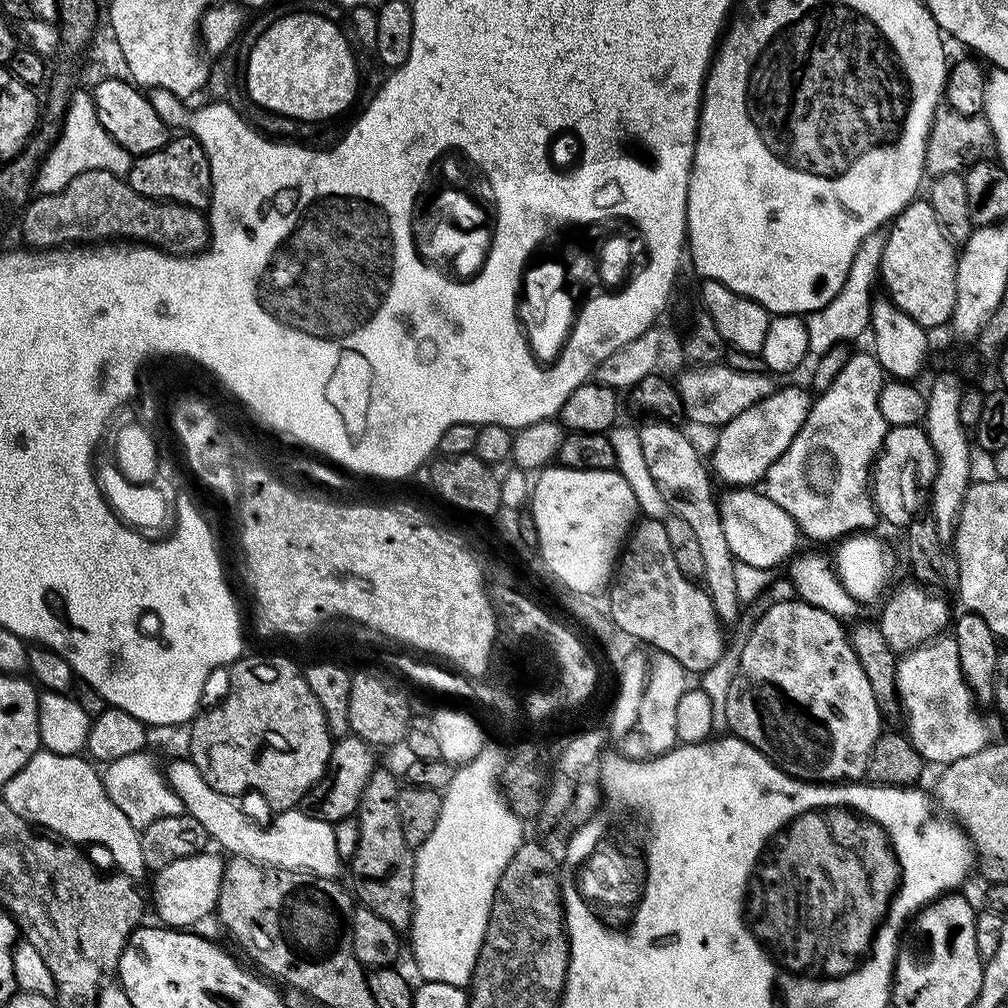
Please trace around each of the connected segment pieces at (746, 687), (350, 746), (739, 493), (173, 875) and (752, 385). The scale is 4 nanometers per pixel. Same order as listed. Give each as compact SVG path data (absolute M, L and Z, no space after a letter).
M795 598L788 601L773 603L754 626L753 633L746 642L746 648L741 654L741 665L738 666L737 676L729 687L728 704L725 706L725 718L727 731L739 740L745 740L747 744L753 744L768 760L780 767L787 776L793 776L795 780L806 780L817 784L835 784L837 782L856 782L867 773L868 759L874 750L876 740L882 731L882 715L874 698L870 681L866 671L859 662L858 654L849 640L849 629L842 620L826 610L815 608L806 601Z
M351 734L339 737L332 745L322 778L304 795L303 811L331 825L339 820L355 817L356 808L360 805L360 799L366 790L366 782L370 782L372 773L378 768L375 754L377 755L373 745L367 744L362 738Z
M733 487L719 499L722 530L726 530L726 543L737 561L747 566L776 570L779 564L787 565L797 555L798 529L794 518L782 510L763 491L755 487Z
M209 851L178 859L155 873L154 908L165 927L182 930L193 927L194 923L215 911L221 890L225 861Z
M719 363L707 366L688 366L688 369L680 377L675 377L674 383L678 394L682 398L682 406L689 421L692 419L696 424L716 424L715 426L723 426L738 417L738 414L742 414L744 410L748 410L755 403L762 402L763 399L766 399L766 397L777 390L777 382L775 383L771 379L775 380L771 375L764 372L739 373L738 370L730 369L723 363Z

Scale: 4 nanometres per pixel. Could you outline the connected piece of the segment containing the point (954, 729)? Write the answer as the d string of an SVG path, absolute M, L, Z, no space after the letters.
M941 634L914 651L903 653L896 662L896 684L903 715L908 715L906 735L929 765L958 762L958 758L978 754L978 750L993 743L992 724L980 717L972 687L962 672L955 635Z

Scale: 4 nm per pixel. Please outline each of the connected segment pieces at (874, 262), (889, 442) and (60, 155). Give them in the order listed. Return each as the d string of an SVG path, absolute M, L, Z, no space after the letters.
M887 229L872 231L862 240L862 246L855 252L847 280L843 283L842 290L831 300L826 307L809 313L805 317L807 326L808 350L811 355L819 357L835 344L849 343L869 331L872 321L872 302L874 293L872 288L877 283L882 255L885 253L888 241Z
M895 425L888 431L872 475L872 493L877 513L894 526L905 528L919 515L922 496L918 486L927 489L937 474L936 452L931 437L919 425Z
M91 95L76 96L67 101L67 108L62 117L64 124L60 136L51 143L35 176L34 188L39 195L61 192L78 174L87 171L107 171L118 177L125 177L132 168L131 153L118 146L110 138L107 130L98 122L96 106Z

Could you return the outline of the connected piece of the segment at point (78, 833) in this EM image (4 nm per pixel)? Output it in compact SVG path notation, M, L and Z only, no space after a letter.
M39 751L30 758L30 762L26 762L26 766L22 766L22 770L18 770L18 774L14 774L14 778L10 778L10 782L2 790L2 799L10 806L10 810L14 810L14 814L18 814L22 819L27 820L33 826L39 826L41 829L47 830L49 833L55 834L59 839L67 840L77 846L87 846L97 844L98 846L106 846L106 850L110 850L110 854L116 863L115 871L121 876L128 876L131 880L137 882L143 881L142 878L149 871L146 866L146 858L142 855L142 842L140 841L141 829L134 826L134 822L130 822L130 818L126 818L126 814L122 814L122 810L118 810L118 806L114 806L114 802L110 802L110 794L106 794L106 786L104 785L104 777L98 771L97 765L91 759L85 758L83 755L67 756L66 754L54 754L53 752Z

